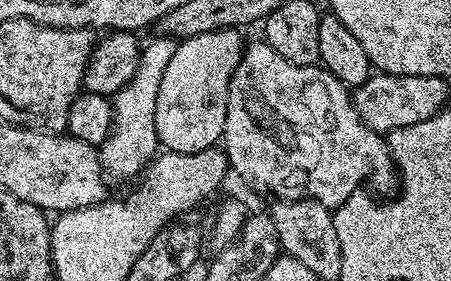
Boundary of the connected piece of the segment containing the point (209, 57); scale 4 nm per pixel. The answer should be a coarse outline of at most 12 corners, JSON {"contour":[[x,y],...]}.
{"contour":[[236,29],[178,41],[157,94],[164,149],[220,143]]}

